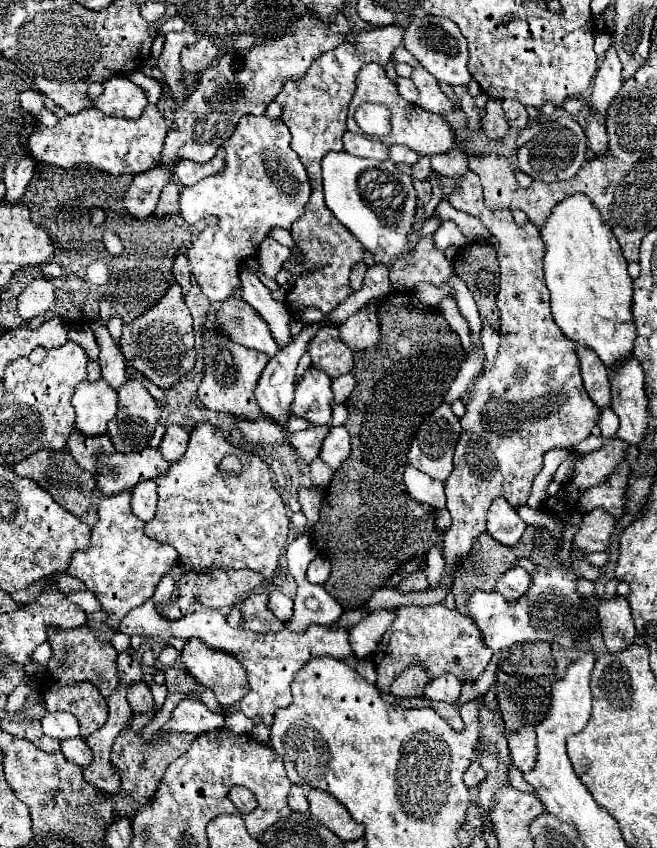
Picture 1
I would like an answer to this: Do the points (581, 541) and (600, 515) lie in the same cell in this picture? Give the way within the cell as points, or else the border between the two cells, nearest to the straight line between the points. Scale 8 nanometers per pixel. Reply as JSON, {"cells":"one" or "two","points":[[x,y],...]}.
{"cells":"one","points":[[592,528]]}

